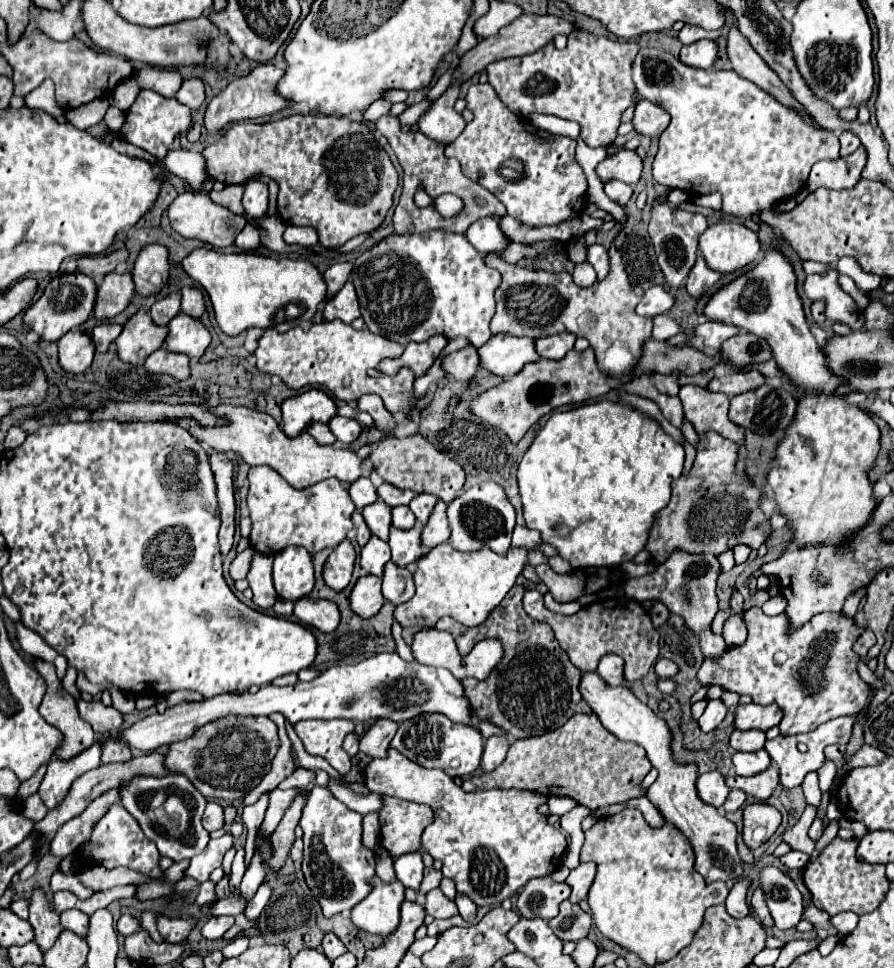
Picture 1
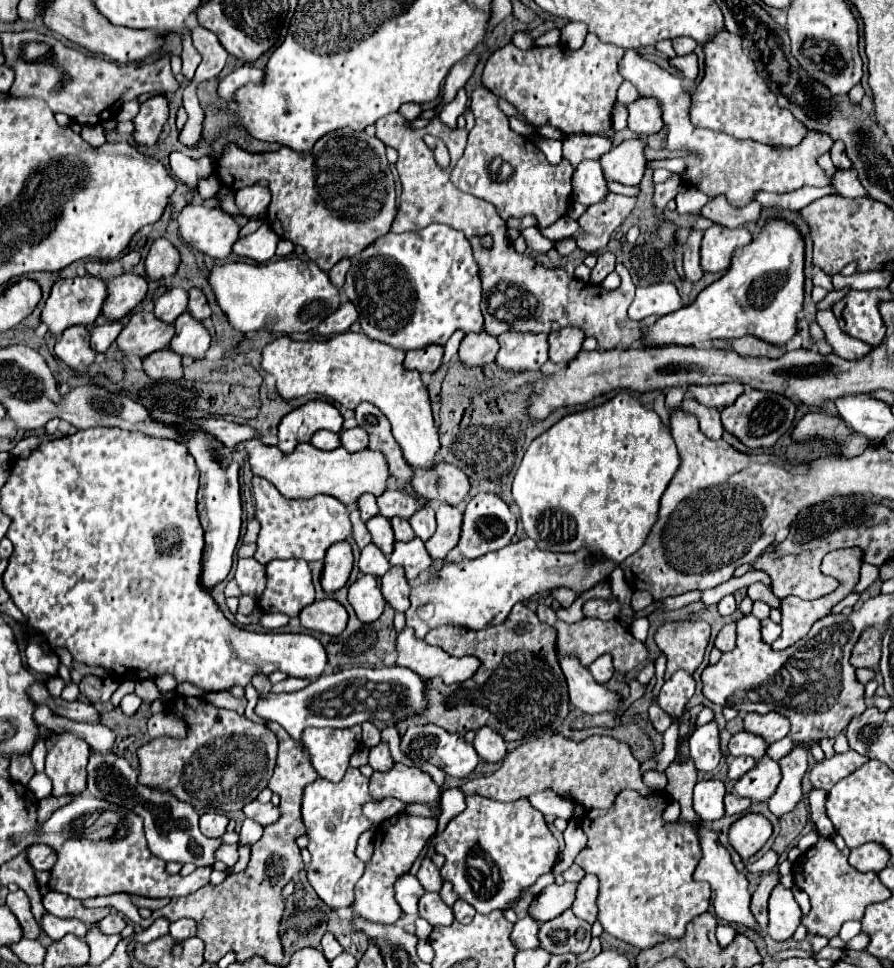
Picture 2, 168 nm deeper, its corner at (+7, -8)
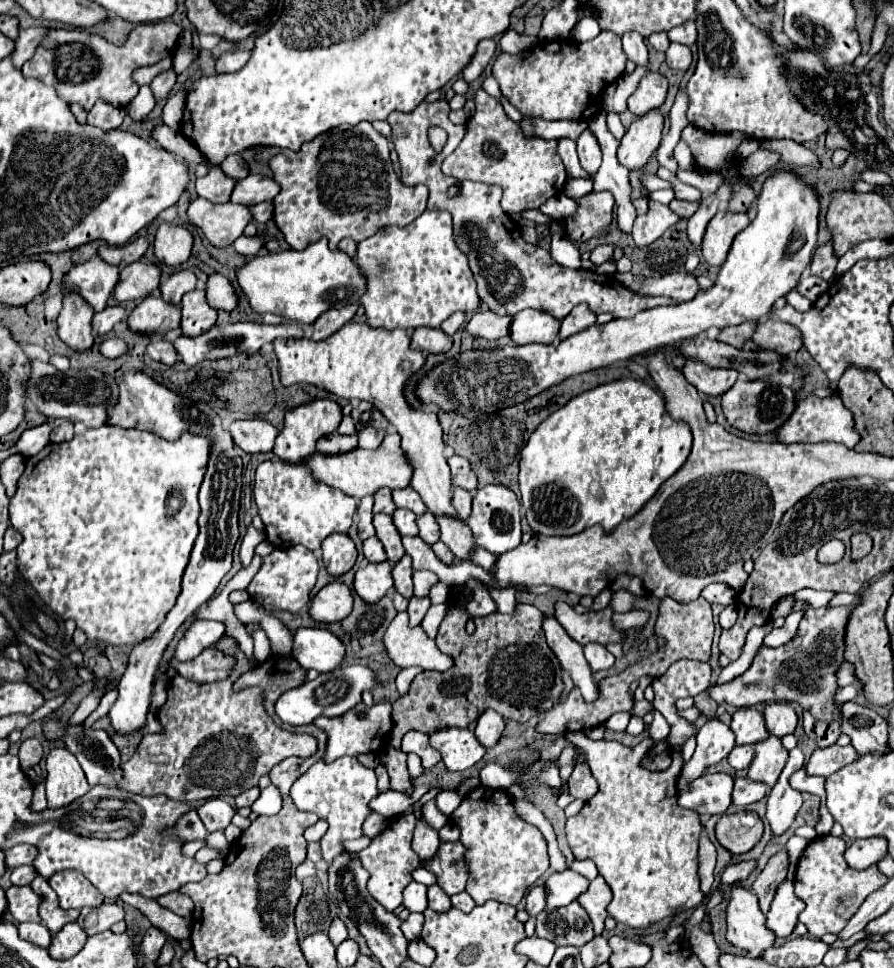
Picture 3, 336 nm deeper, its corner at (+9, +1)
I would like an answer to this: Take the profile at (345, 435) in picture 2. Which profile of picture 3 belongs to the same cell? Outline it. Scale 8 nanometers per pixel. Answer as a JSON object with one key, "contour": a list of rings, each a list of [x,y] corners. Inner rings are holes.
{"contour":[[[363,427],[357,431],[357,447],[363,447],[363,449],[375,449],[385,437],[385,431],[375,431],[373,427]]]}

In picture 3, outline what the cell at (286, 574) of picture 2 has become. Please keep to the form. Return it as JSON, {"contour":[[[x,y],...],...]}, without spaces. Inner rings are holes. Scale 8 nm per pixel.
{"contour":[[[293,545],[289,549],[275,549],[271,555],[263,557],[263,565],[259,573],[253,577],[249,583],[247,591],[255,603],[265,607],[267,611],[291,611],[297,613],[309,603],[309,593],[315,585],[319,571],[319,563],[315,555],[303,547],[303,545]]]}

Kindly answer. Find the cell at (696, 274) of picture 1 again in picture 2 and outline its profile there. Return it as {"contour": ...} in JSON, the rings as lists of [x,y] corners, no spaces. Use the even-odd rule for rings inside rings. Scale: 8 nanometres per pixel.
{"contour":[[[693,230],[685,242],[685,260],[683,260],[683,268],[685,268],[685,276],[687,282],[697,282],[703,276],[701,264],[699,264],[699,248],[701,248],[701,238],[703,232]]]}

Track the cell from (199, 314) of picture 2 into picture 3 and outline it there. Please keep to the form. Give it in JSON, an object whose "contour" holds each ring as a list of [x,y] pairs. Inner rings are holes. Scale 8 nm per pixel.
{"contour":[[[213,273],[207,277],[205,297],[213,309],[221,309],[221,311],[231,311],[237,305],[237,295],[235,295],[233,287],[219,273]]]}

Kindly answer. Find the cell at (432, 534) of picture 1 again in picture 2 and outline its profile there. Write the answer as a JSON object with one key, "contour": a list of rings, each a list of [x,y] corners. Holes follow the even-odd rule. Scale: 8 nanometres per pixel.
{"contour":[[[441,504],[437,510],[437,534],[425,542],[433,560],[443,560],[459,542],[463,524],[463,510],[451,504]]]}

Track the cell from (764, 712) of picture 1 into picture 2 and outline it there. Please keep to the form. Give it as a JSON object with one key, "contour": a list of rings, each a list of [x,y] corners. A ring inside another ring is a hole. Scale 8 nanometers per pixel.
{"contour":[[[769,712],[769,714],[747,714],[745,716],[745,730],[759,734],[761,738],[765,738],[769,744],[777,742],[781,738],[785,738],[789,734],[789,720],[777,712]]]}

